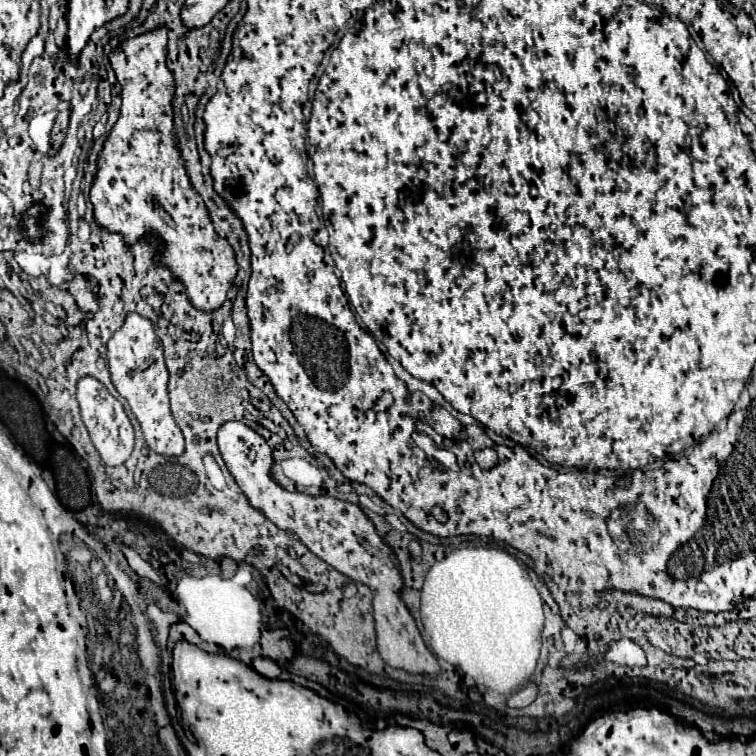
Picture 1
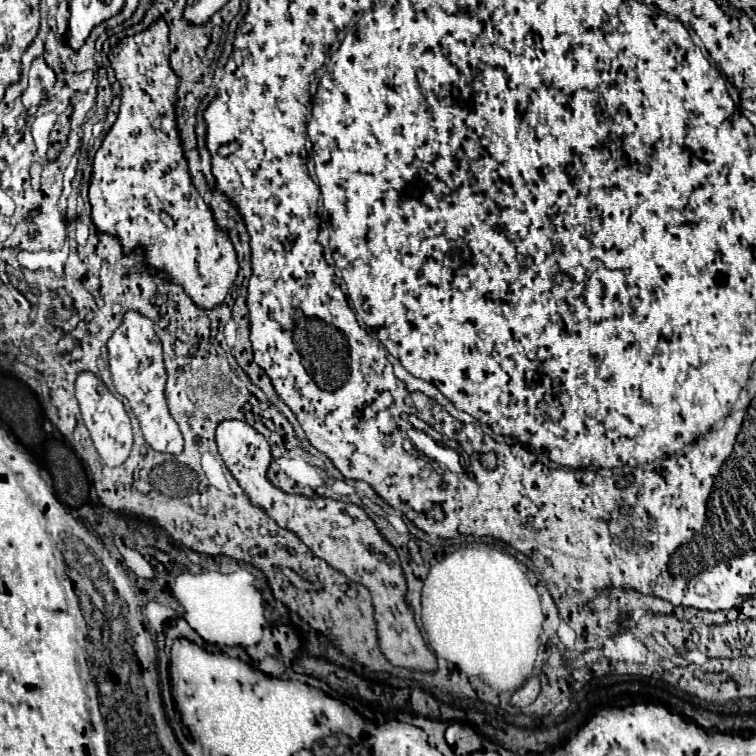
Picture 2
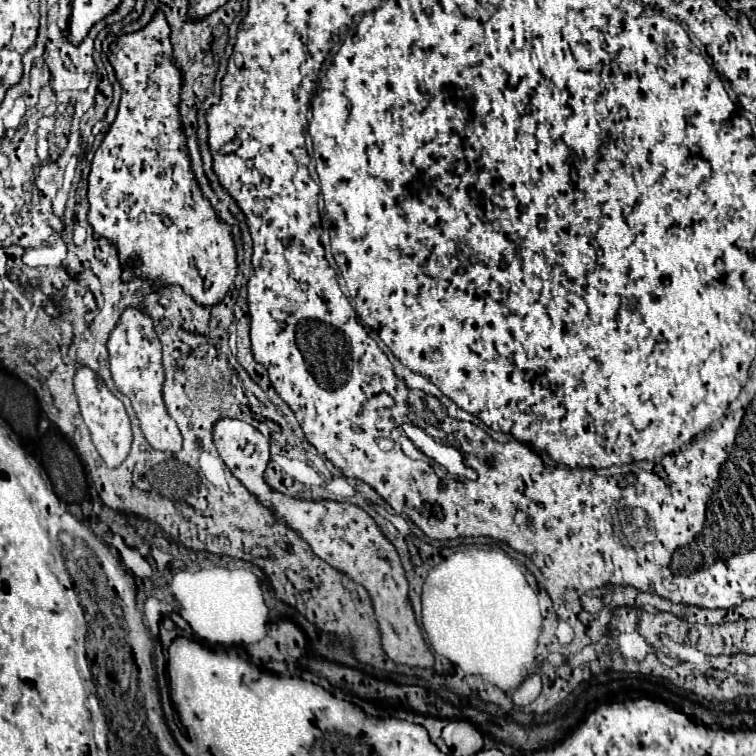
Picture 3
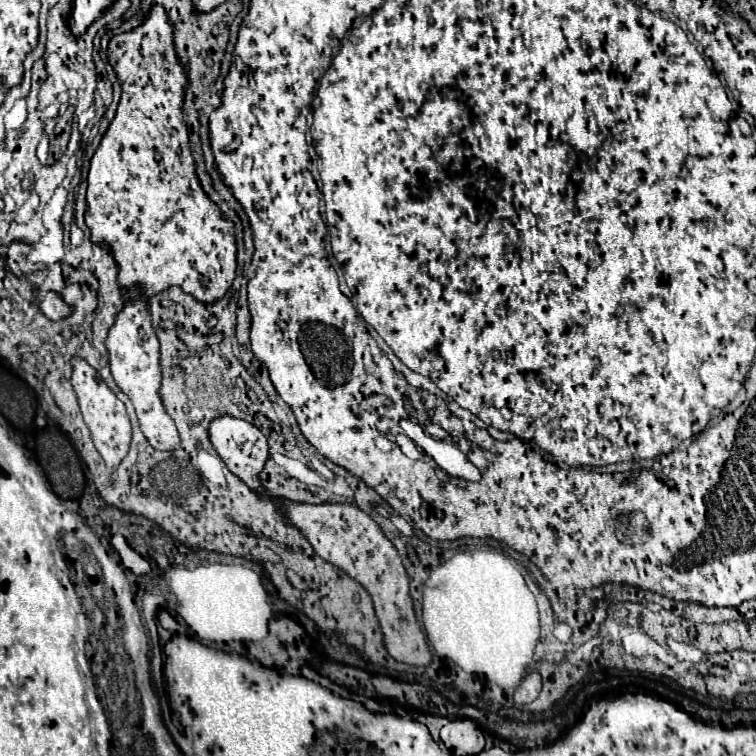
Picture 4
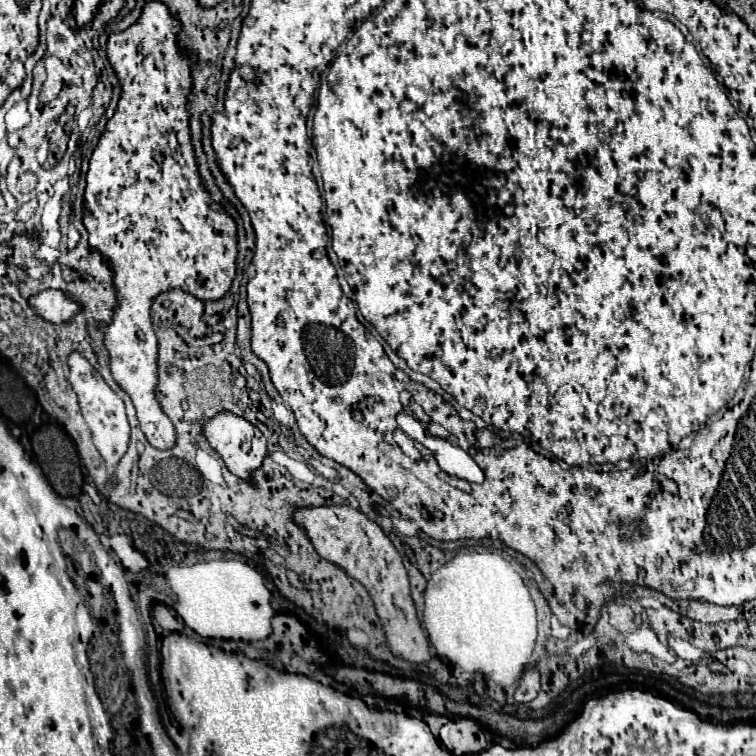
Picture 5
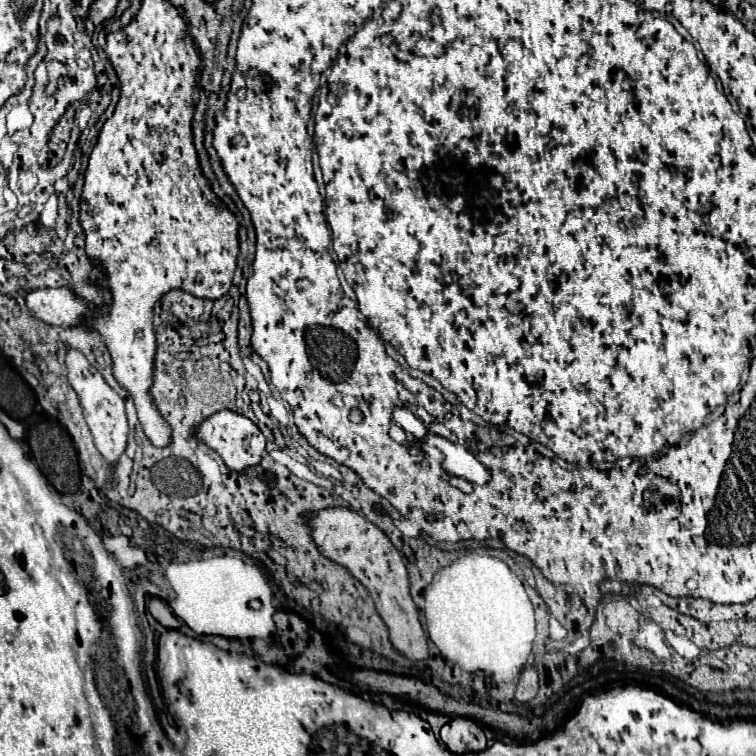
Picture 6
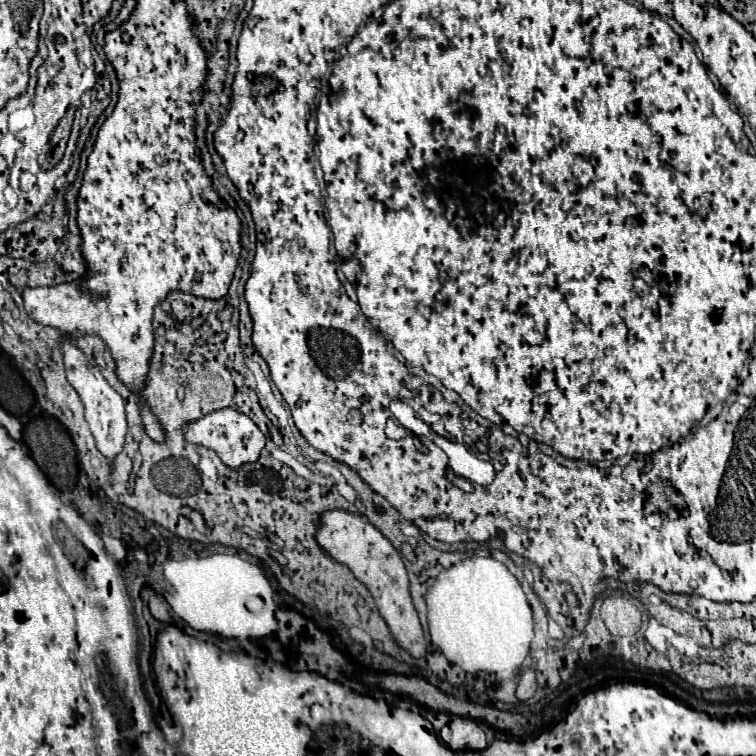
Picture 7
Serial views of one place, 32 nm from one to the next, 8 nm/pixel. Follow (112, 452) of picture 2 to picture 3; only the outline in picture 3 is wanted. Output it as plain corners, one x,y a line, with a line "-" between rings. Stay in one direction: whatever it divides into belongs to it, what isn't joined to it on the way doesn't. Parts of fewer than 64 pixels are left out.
78,368
76,376
74,376
74,388
76,388
78,402
80,402
82,418
92,434
92,442
94,442
98,454
102,456
102,460
106,462
108,468
120,466
126,460
126,456
130,452
130,444
132,444
130,418
126,414
124,404
106,388
104,380
90,368

